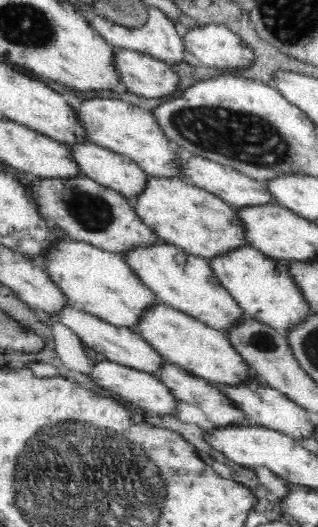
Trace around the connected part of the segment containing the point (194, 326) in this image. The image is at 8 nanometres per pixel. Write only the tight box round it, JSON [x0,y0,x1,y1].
[134,303,256,386]

